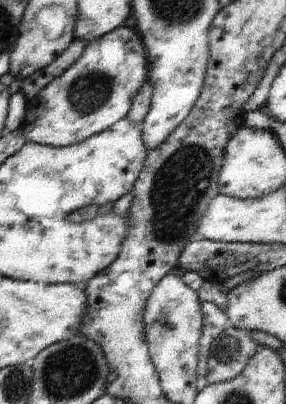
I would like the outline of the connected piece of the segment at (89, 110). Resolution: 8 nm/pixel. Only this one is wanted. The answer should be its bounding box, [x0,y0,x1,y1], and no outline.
[21,26,148,148]

